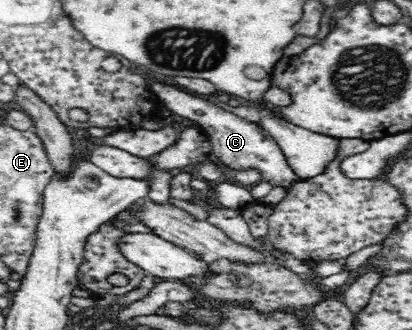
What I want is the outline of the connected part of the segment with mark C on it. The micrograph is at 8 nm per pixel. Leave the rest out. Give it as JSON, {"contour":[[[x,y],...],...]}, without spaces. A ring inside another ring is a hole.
{"contour":[[[154,82],[150,85],[150,89],[169,111],[189,120],[197,121],[201,130],[208,136],[211,154],[218,157],[219,161],[223,165],[227,165],[231,171],[255,169],[255,171],[259,171],[262,180],[271,183],[272,187],[288,188],[289,185],[304,180],[289,166],[281,146],[260,124],[237,117],[214,103],[207,103],[207,101],[199,99],[195,93],[174,87],[166,82]]]}

